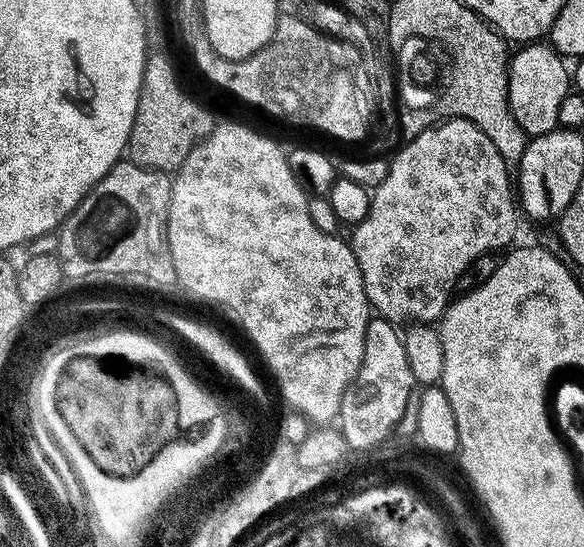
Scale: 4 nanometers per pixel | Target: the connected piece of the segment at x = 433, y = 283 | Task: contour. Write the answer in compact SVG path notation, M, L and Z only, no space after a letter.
M450 117L442 120L440 123L434 123L428 129L424 129L419 135L408 138L392 154L394 157L391 157L389 161L387 177L383 183L380 183L376 189L372 190L369 198L367 219L363 219L352 230L353 237L351 236L351 244L353 254L359 263L359 271L363 275L363 287L369 300L369 308L376 316L387 319L398 327L404 326L404 321L409 320L409 322L414 321L417 323L436 322L451 304L451 298L454 296L456 281L459 279L459 275L463 275L463 271L470 267L471 263L475 262L475 259L479 259L484 253L496 254L498 251L512 246L514 244L514 242L512 243L513 236L517 233L519 205L515 200L515 185L511 180L510 166L506 165L503 155L499 155L495 143L491 143L491 139L487 139L487 135L483 135L483 131L479 131L479 127L475 127L475 123L471 123L467 119Z

